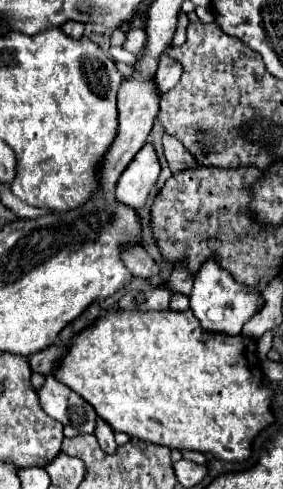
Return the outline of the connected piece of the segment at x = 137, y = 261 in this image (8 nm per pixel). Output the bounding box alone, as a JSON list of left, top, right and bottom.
[122,245,158,277]

